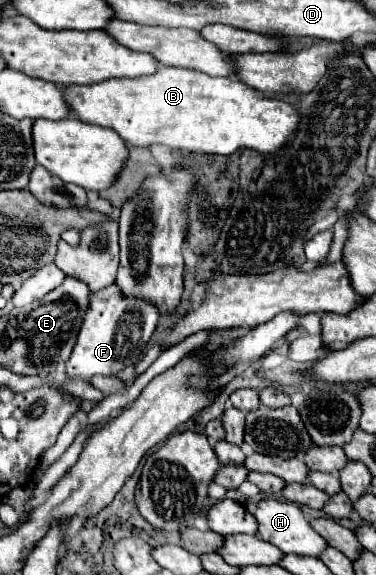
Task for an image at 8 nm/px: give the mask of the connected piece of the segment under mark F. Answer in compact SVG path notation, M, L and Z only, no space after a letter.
M118 284L110 288L102 288L92 292L88 312L84 316L82 328L76 338L76 346L72 350L70 360L66 362L66 374L70 378L90 380L96 374L116 376L126 366L134 366L140 362L142 350L146 348L156 324L160 310L146 300L138 300L134 296L122 296Z

